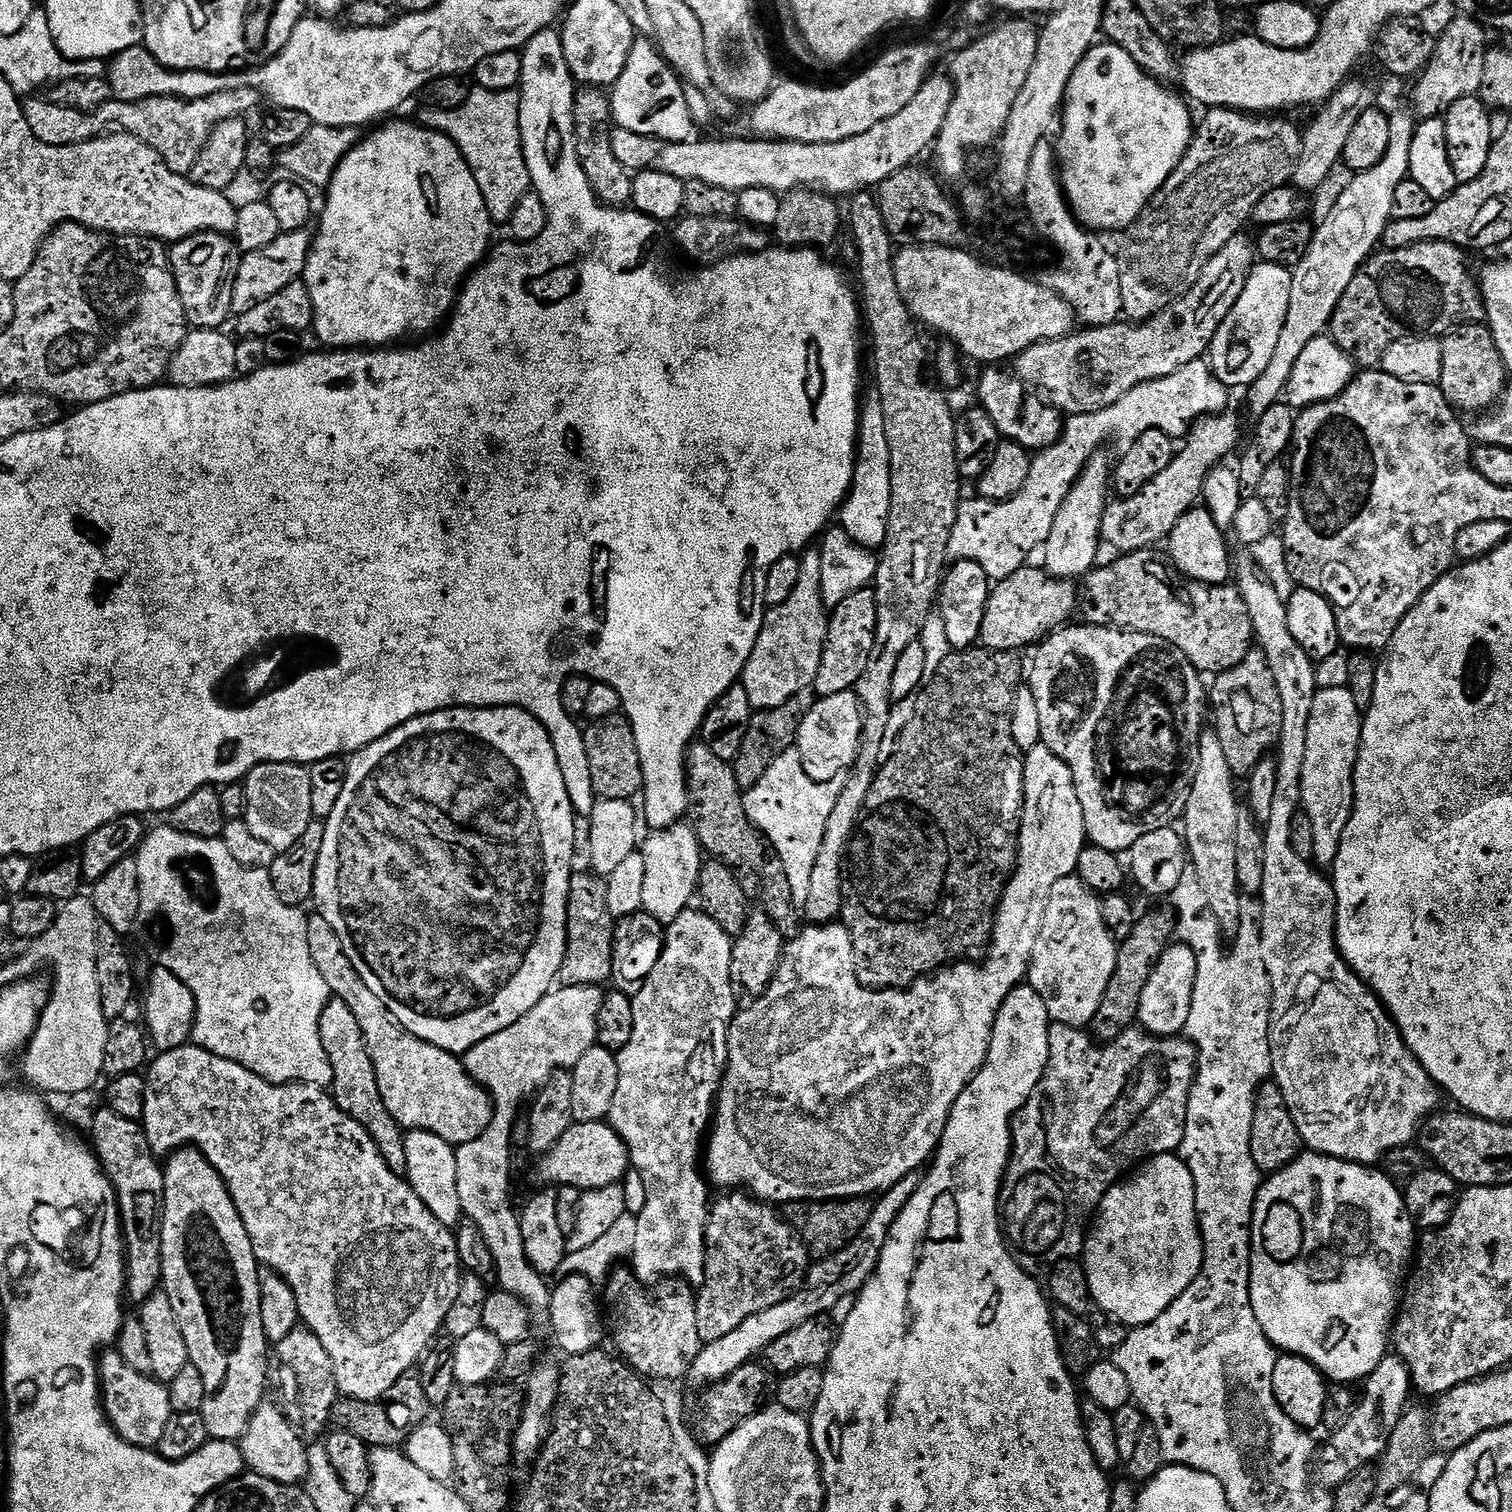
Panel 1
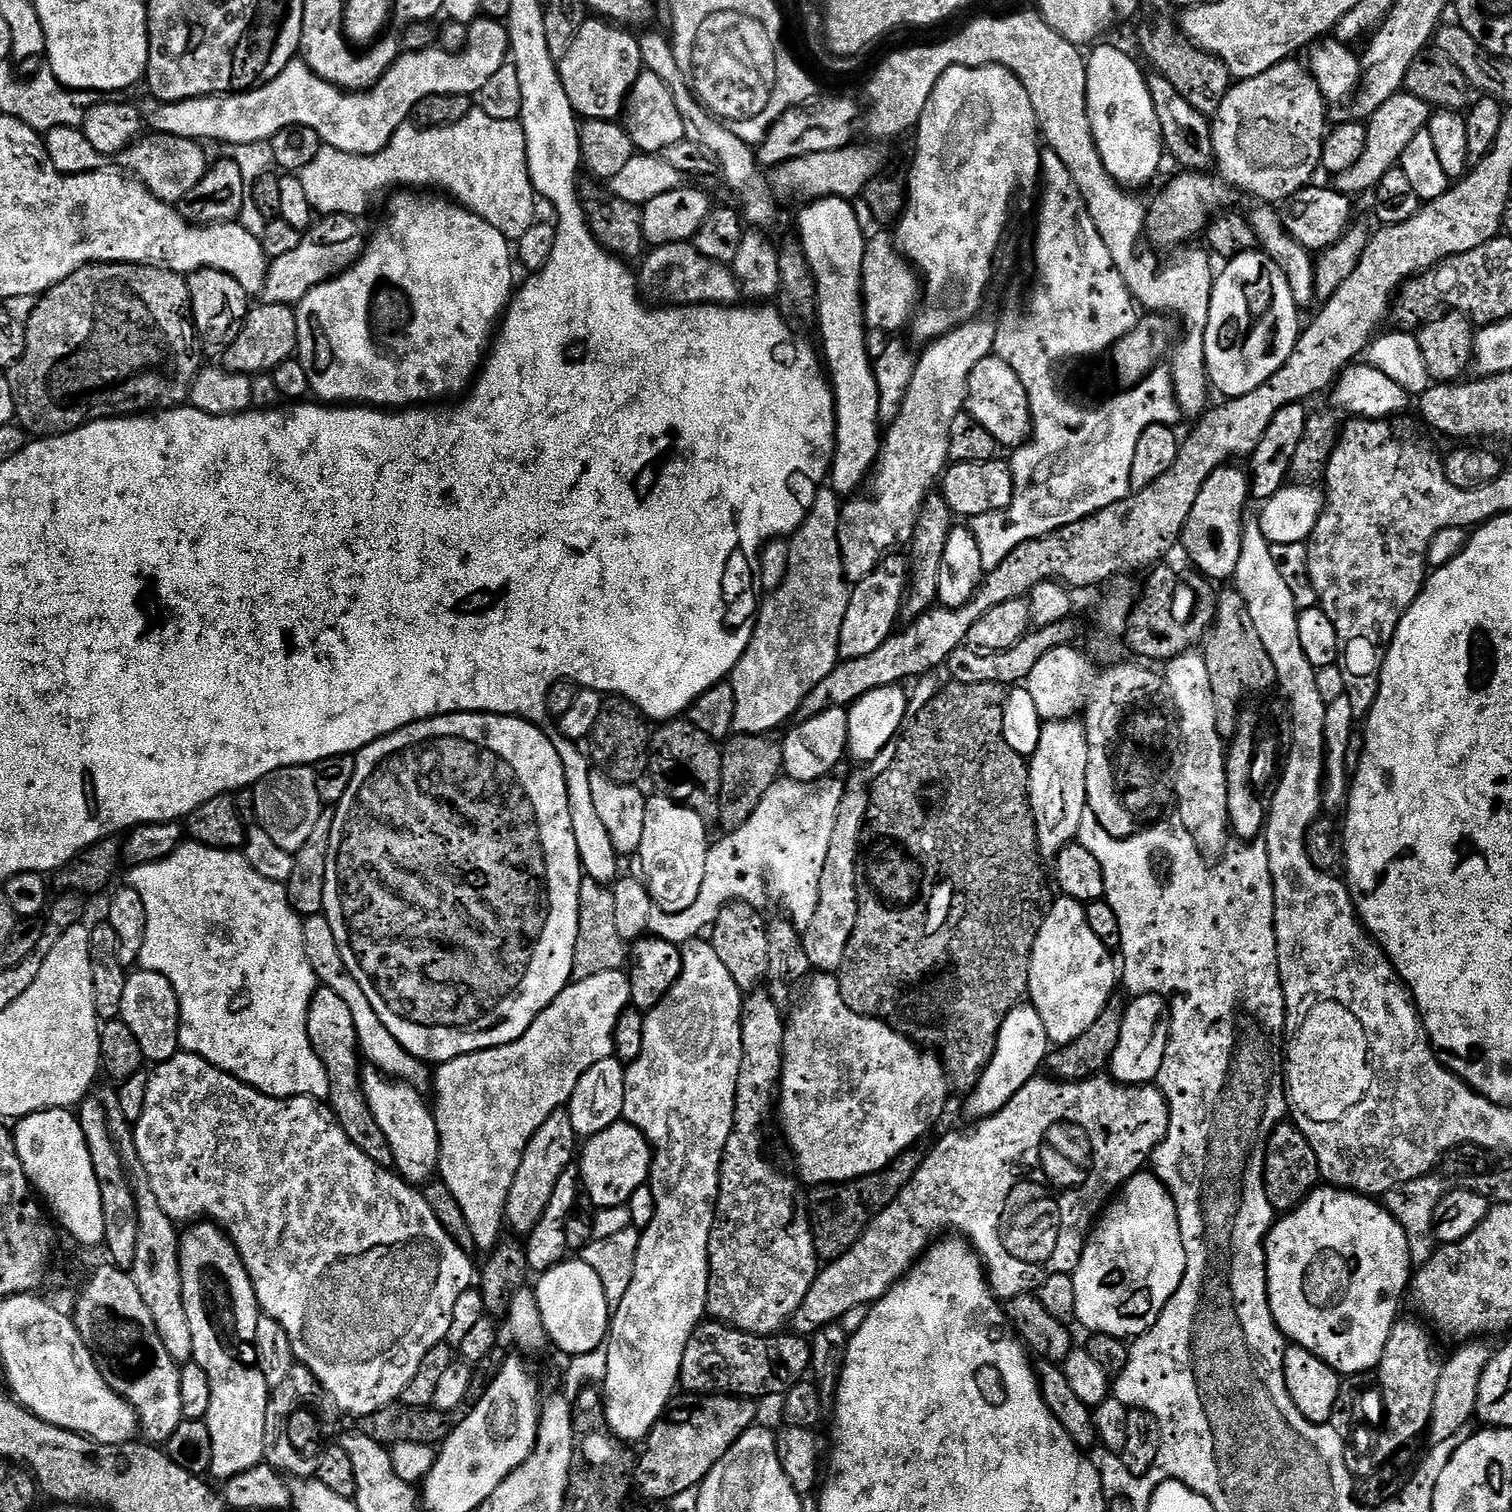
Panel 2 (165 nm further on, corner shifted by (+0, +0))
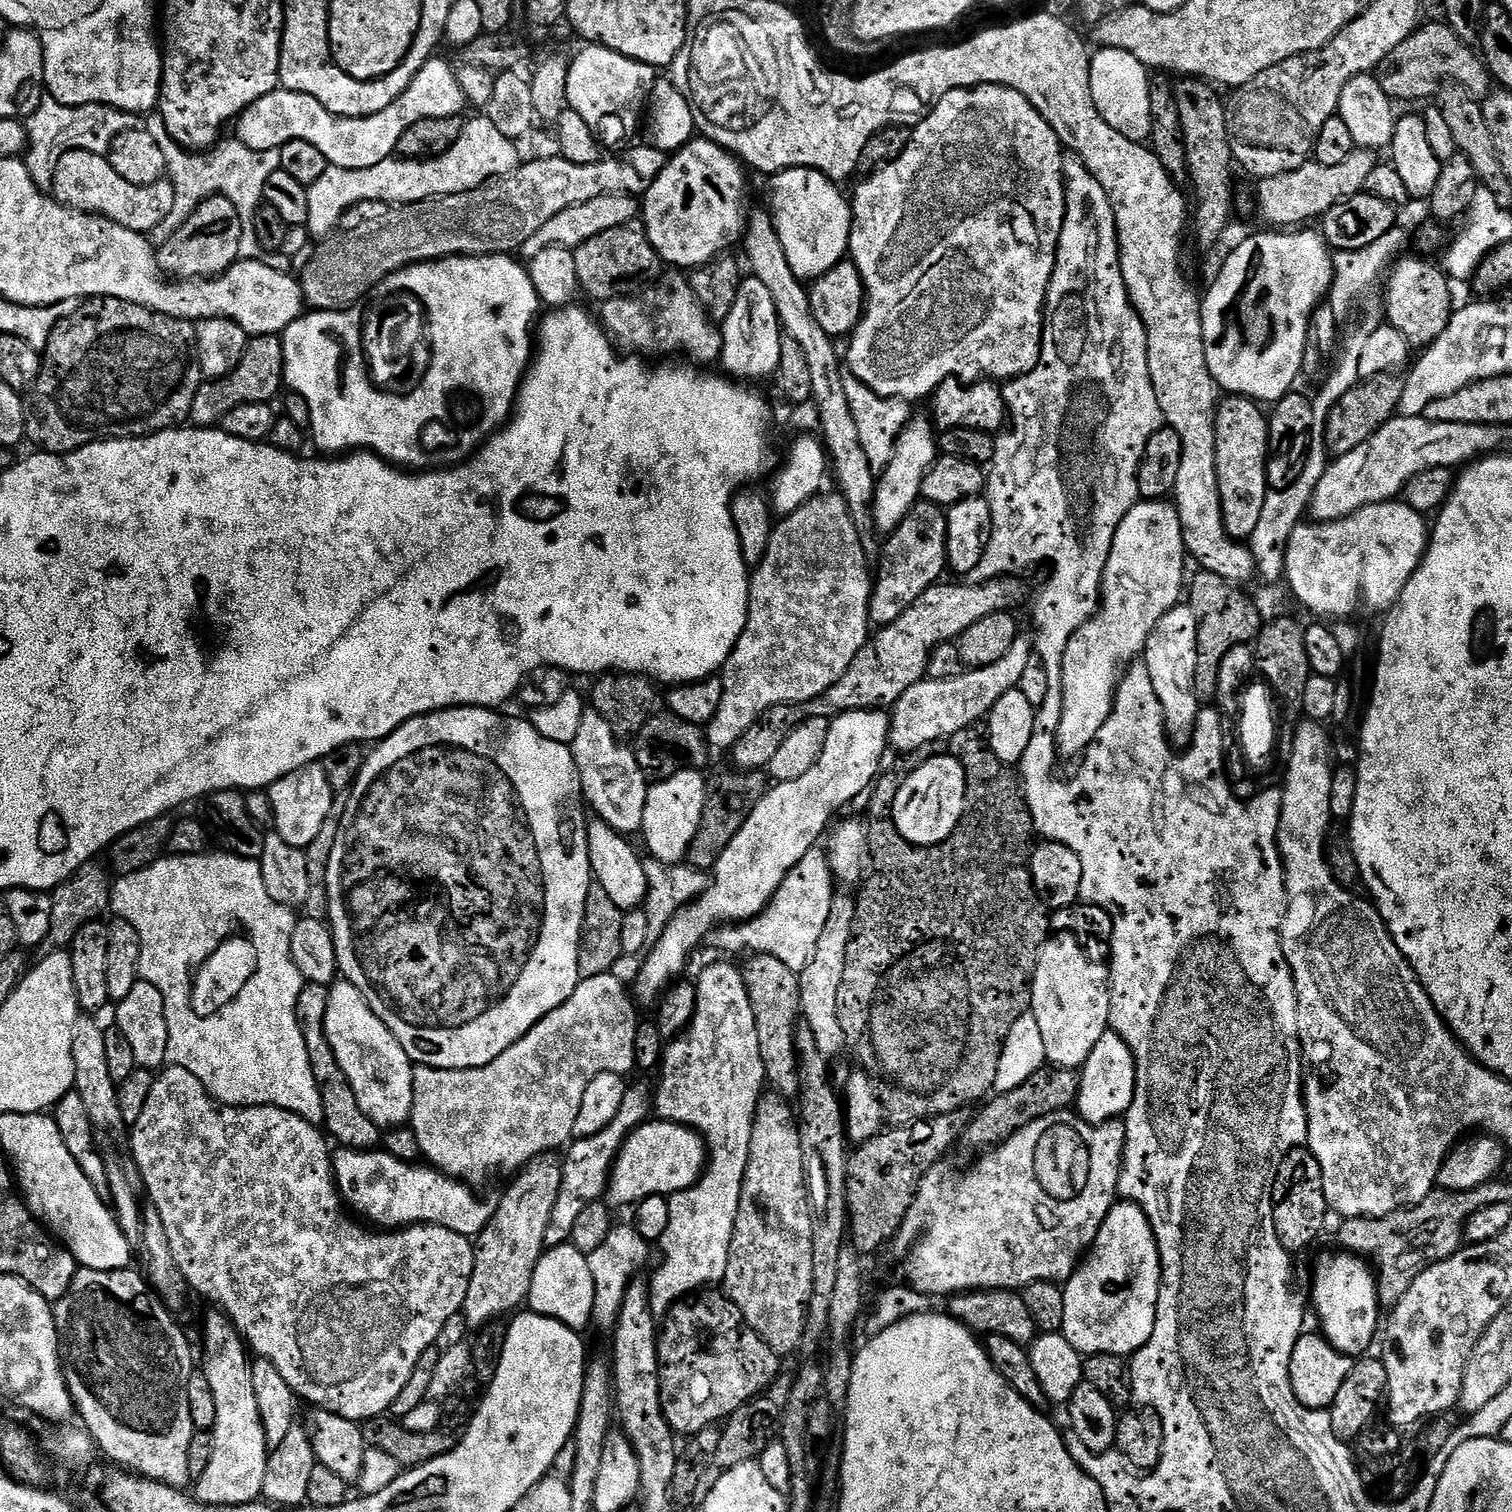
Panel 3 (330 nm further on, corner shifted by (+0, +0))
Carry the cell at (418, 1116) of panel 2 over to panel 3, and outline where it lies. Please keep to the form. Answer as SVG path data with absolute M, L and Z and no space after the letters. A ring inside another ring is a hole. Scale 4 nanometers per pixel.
M340 978L331 985L326 1016L324 1018L324 1034L330 1050L334 1054L337 1066L342 1070L350 1090L354 1090L354 1098L370 1118L382 1130L407 1125L412 1118L411 1058L402 1050L400 1040L370 1010L366 998L348 980Z

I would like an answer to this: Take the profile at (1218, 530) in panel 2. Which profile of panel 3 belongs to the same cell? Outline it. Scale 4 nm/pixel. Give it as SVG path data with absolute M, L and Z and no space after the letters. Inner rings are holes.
M1229 395L1216 409L1216 469L1222 518L1229 536L1248 542L1258 527L1268 486L1268 416L1247 396ZM1228 399L1228 400L1224 400Z

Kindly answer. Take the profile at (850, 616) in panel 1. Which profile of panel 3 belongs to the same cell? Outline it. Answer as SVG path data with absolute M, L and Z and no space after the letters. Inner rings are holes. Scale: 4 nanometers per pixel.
M918 502L887 537L880 552L880 569L875 569L872 595L868 601L868 618L873 625L894 622L927 588L946 572L947 516L939 504Z

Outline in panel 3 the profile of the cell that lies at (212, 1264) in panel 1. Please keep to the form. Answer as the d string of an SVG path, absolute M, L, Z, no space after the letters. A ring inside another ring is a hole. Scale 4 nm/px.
M215 1310L204 1320L204 1365L202 1371L210 1390L214 1390L214 1403L218 1405L216 1425L210 1429L212 1434L212 1453L210 1466L195 1477L194 1495L202 1504L214 1506L234 1506L235 1504L254 1504L261 1499L262 1482L266 1478L269 1447L265 1441L263 1424L260 1422L258 1406L255 1402L254 1388L251 1386L250 1352L243 1336L232 1325L230 1317L223 1311Z

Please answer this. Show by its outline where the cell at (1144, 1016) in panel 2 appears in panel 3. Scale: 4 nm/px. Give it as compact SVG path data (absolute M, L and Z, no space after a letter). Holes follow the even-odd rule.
M1109 1030L1098 1038L1098 1046L1090 1050L1090 1058L1084 1063L1079 1077L1080 1093L1076 1096L1075 1107L1080 1119L1087 1124L1107 1124L1128 1113L1134 1102L1136 1063L1130 1046L1126 1046L1117 1032Z

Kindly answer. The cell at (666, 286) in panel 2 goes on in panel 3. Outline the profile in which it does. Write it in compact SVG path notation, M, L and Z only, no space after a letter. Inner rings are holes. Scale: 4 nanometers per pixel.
M668 270L668 273L666 272L663 273L663 276L665 275L664 280L662 276L651 286L645 287L639 294L615 296L612 300L603 301L599 305L599 323L604 331L608 333L613 345L625 353L639 354L644 358L652 358L655 352L684 351L689 356L685 357L697 365L712 366L708 365L712 363L715 365L720 359L721 329L715 323L709 321L708 313L701 308L700 303L694 298L689 277L676 270Z

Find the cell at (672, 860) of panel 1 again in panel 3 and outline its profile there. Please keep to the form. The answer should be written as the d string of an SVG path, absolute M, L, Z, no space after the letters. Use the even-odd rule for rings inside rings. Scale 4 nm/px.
M676 770L665 780L651 785L646 798L646 814L642 818L642 837L648 847L647 855L662 863L679 865L688 855L690 842L698 834L698 826L702 822L706 787L704 775L700 770Z

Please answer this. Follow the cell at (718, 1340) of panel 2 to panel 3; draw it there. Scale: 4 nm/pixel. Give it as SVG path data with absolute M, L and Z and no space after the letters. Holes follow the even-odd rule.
M701 1290L678 1301L659 1329L656 1345L660 1359L660 1408L673 1433L684 1438L711 1428L717 1422L727 1421L729 1416L766 1391L781 1375L781 1357L745 1324L738 1306L734 1306L732 1299L720 1290Z

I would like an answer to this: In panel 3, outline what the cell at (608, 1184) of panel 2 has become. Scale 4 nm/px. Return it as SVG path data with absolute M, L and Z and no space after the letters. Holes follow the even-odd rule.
M659 1118L649 1119L647 1122L640 1125L639 1128L633 1128L629 1132L628 1137L624 1139L624 1145L621 1146L620 1152L616 1155L616 1163L612 1166L612 1174L608 1177L608 1186L606 1189L606 1200L609 1205L615 1206L615 1204L629 1204L629 1206L635 1206L640 1201L650 1198L651 1196L670 1197L675 1192L681 1192L686 1190L690 1186L694 1186L696 1181L700 1179L704 1166L706 1163L706 1145L699 1132L694 1132L690 1128L684 1127L682 1124L672 1124L668 1120L662 1120Z

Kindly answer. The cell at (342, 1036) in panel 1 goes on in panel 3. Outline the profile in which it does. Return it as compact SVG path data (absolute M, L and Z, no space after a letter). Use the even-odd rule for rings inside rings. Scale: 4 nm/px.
M305 983L302 994L298 994L298 1006L296 1007L298 1026L302 1030L302 1038L306 1038L310 1066L314 1070L314 1078L322 1098L322 1114L324 1115L322 1128L333 1141L336 1139L340 1143L341 1149L353 1148L355 1152L371 1152L381 1147L382 1129L374 1122L370 1122L370 1118L366 1118L366 1114L362 1114L362 1110L354 1098L354 1090L350 1090L350 1086L346 1082L342 1070L337 1066L334 1054L326 1042L324 1018L328 994L329 989L323 984Z

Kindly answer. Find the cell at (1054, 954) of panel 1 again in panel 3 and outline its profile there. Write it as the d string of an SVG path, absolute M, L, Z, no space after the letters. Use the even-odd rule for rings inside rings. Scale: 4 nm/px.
M1056 934L1040 951L1036 973L1032 979L1030 1014L1038 1018L1046 1061L1061 1070L1080 1070L1090 1058L1090 1050L1098 1046L1098 1038L1110 1028L1112 990L1110 976L1100 964L1084 953L1072 934Z

